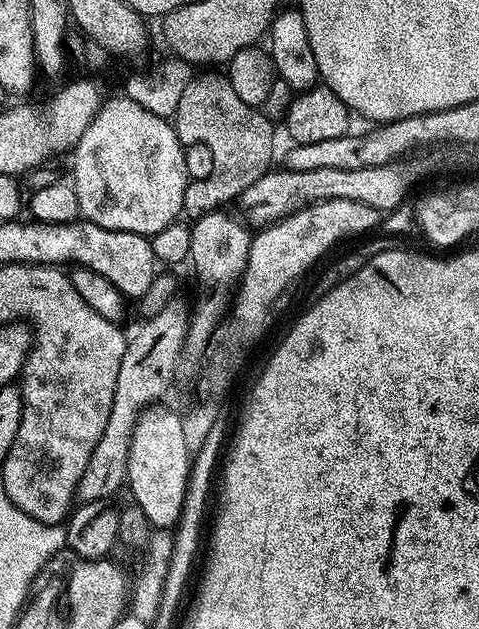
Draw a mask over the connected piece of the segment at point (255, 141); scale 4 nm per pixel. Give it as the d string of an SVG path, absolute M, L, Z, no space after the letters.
M207 69L194 74L178 97L178 107L173 118L175 133L185 147L197 143L207 145L211 155L211 165L207 175L201 179L192 178L186 185L183 213L186 218L193 221L224 208L223 205L229 201L234 202L244 193L246 187L270 170L275 151L274 122L270 121L258 106L245 103L234 90L230 76L219 72L221 71Z

